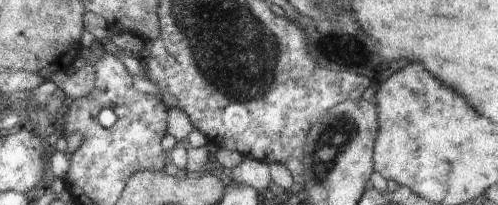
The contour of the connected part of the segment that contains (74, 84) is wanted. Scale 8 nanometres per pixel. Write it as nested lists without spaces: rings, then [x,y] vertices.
[[[90,62],[73,74],[64,69],[59,70],[53,74],[52,80],[66,92],[68,101],[89,97],[95,87],[95,65]]]

